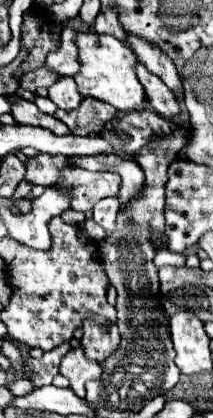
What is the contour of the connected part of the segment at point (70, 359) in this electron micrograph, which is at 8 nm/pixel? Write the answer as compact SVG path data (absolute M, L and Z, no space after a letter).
M75 347L61 359L59 373L69 379L69 387L75 391L75 395L85 397L85 383L91 379L99 379L103 371L99 363L89 361L83 355L83 347Z

